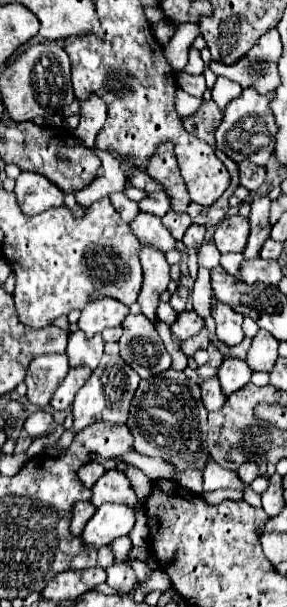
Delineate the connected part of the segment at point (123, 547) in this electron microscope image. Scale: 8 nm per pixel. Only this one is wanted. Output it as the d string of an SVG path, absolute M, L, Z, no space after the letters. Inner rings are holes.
M120 537L120 539L112 541L108 547L110 547L112 553L114 553L114 563L124 563L128 551L132 549L132 543L130 543L130 537Z

